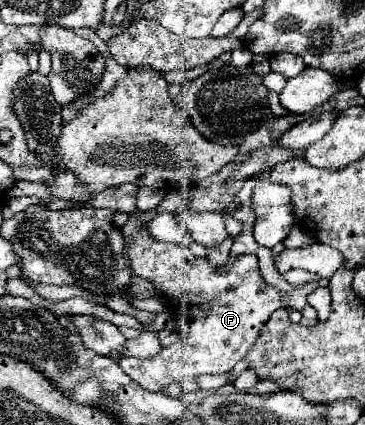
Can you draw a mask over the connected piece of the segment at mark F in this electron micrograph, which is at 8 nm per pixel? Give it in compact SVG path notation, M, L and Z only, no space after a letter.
M143 228L133 236L131 262L135 274L151 280L169 300L167 304L189 300L181 302L181 310L177 310L181 316L185 316L183 320L189 324L189 334L171 348L163 348L163 364L155 366L153 358L123 356L119 360L119 366L149 392L161 392L169 384L181 384L183 378L229 372L249 352L255 338L259 336L259 328L277 308L293 306L301 310L307 304L309 292L319 286L317 282L305 282L295 286L287 296L279 288L265 282L257 266L257 256L253 254L229 258L225 266L213 268L209 258L195 258L185 246L149 240Z

